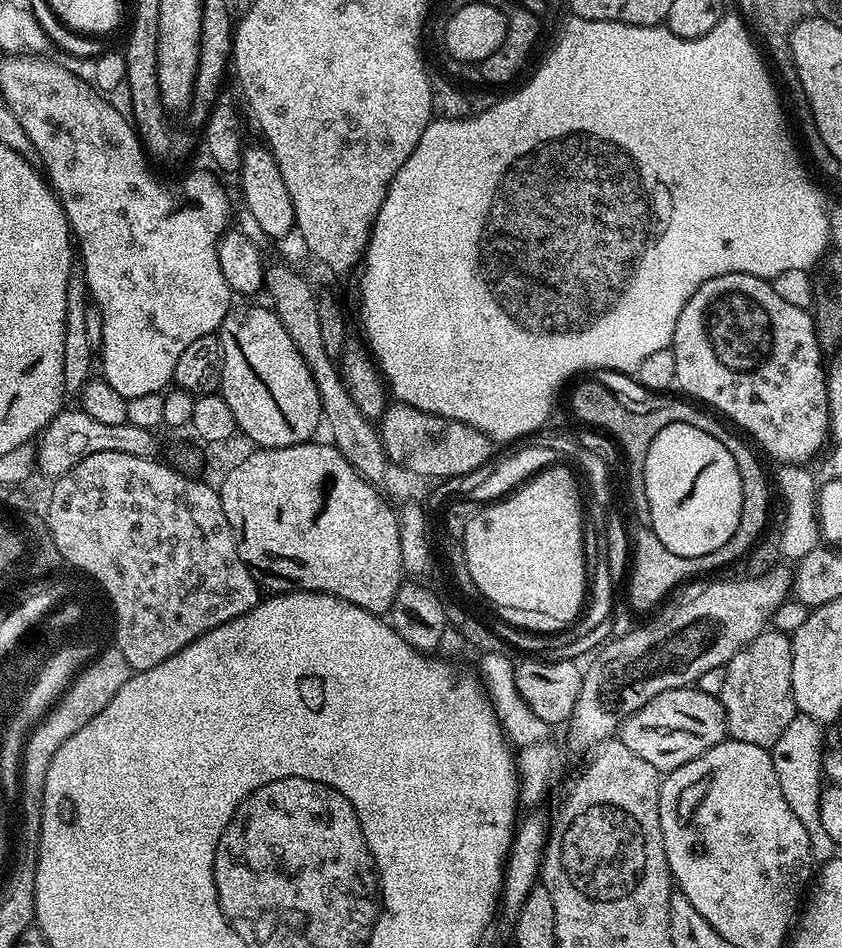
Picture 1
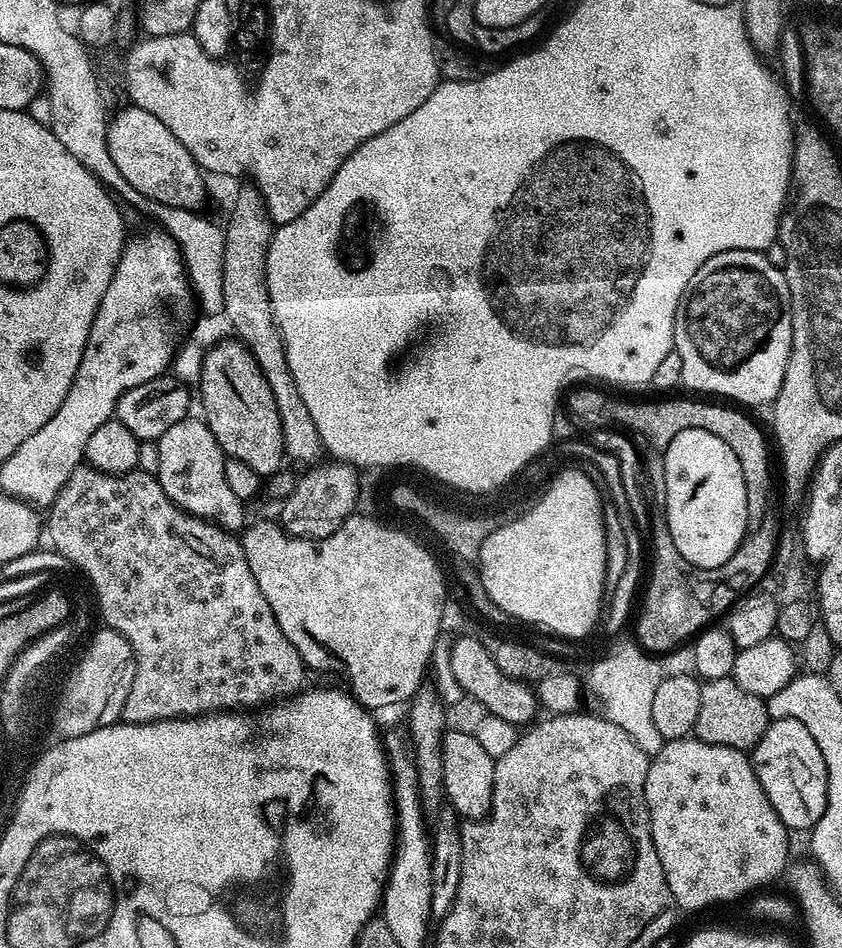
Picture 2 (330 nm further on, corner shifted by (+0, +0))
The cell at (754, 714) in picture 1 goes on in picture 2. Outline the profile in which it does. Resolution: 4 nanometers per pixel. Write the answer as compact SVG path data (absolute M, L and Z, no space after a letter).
M718 678L701 683L702 706L698 706L698 722L694 729L695 739L710 742L714 746L730 746L751 750L767 730L770 717L766 700L747 693L732 678Z

